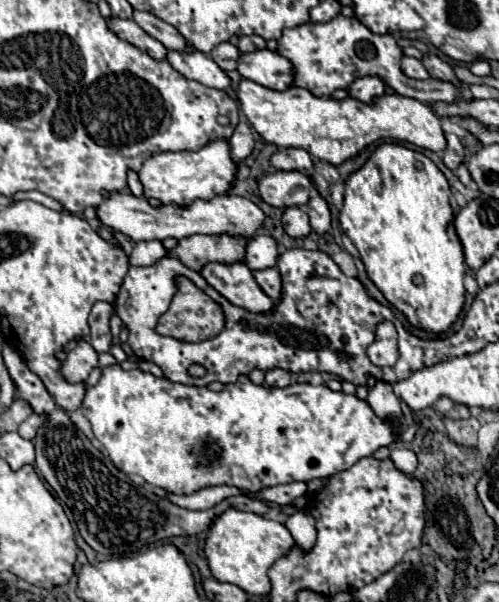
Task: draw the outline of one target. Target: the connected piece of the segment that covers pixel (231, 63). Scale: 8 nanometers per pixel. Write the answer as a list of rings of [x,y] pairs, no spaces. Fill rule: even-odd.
[[[222,42],[220,46],[216,46],[212,52],[210,52],[210,58],[224,70],[224,72],[230,72],[230,70],[236,70],[236,58],[238,58],[238,48],[232,46],[230,42]]]

